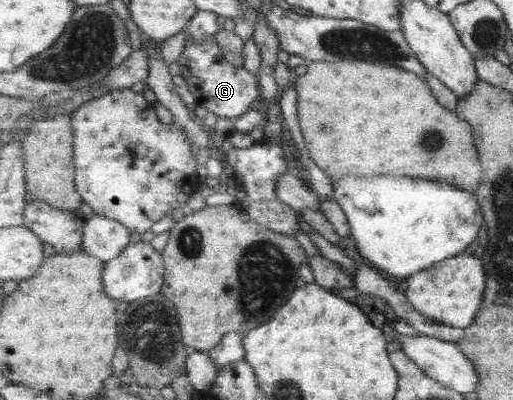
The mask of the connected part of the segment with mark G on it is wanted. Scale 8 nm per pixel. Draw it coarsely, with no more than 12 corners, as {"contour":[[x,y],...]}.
{"contour":[[185,36],[178,65],[198,105],[231,121],[261,96],[216,36]]}

